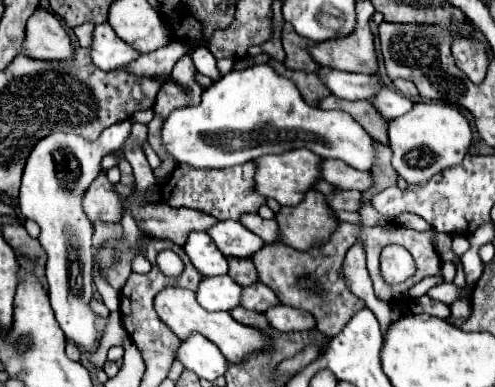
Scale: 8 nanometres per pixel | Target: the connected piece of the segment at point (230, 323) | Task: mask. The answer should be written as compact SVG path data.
M167 286L163 288L157 296L155 296L155 312L159 314L159 318L183 340L187 338L191 332L199 332L203 334L207 340L211 340L227 360L233 362L241 362L247 354L259 352L263 350L269 342L263 340L263 334L251 326L243 326L237 320L231 318L229 312L207 312L205 308L201 308L195 300L195 292L187 290L187 288L179 288L179 286Z

